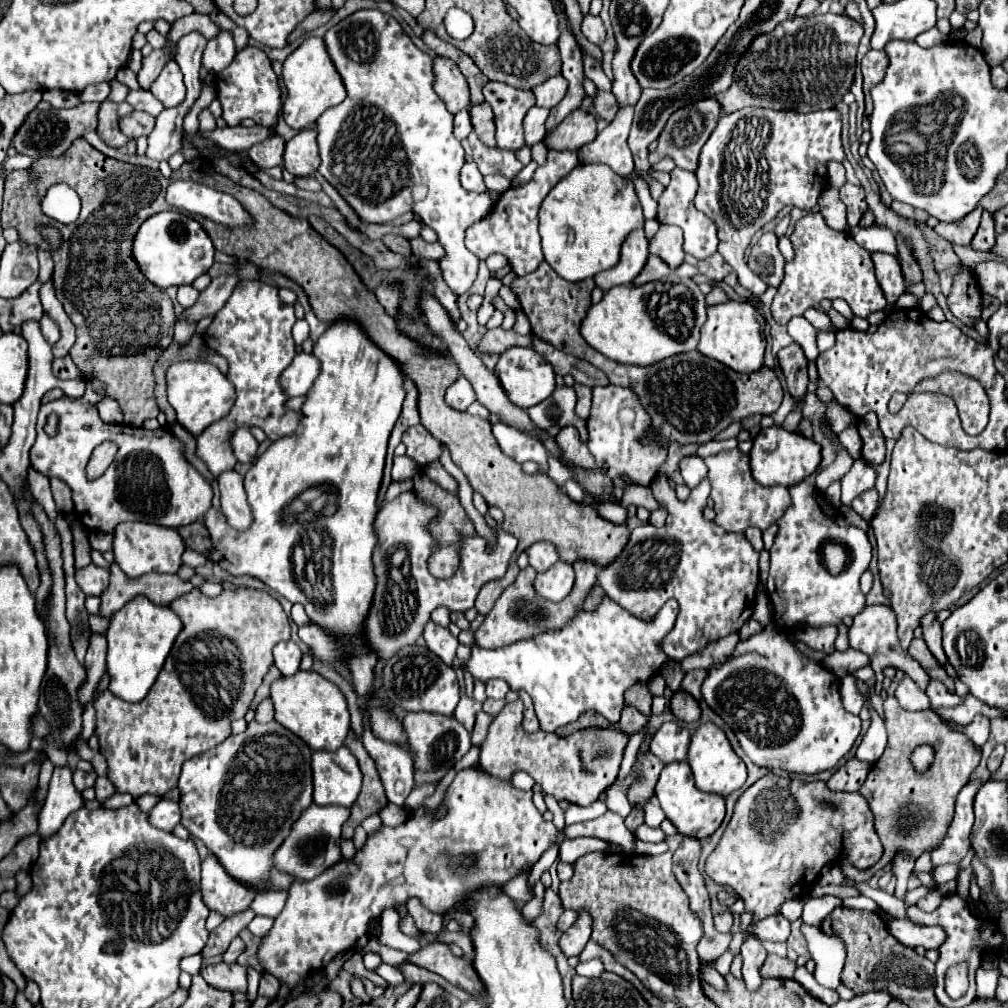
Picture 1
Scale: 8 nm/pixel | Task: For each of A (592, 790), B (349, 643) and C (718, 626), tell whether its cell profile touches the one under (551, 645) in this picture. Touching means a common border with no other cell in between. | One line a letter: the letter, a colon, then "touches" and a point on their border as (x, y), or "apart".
A: touches (546, 731)
B: apart
C: touches (652, 619)

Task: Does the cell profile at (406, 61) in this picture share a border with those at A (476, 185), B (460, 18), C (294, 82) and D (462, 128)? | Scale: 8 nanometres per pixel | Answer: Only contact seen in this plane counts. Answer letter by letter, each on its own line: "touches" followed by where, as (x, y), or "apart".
A: touches (464, 187)
B: apart
C: touches (338, 74)
D: touches (452, 129)

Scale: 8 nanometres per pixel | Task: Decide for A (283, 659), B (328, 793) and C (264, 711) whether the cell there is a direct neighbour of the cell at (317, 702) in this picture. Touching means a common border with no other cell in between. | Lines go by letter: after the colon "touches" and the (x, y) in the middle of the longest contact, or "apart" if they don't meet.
A: touches (291, 675)
B: touches (329, 750)
C: touches (273, 707)

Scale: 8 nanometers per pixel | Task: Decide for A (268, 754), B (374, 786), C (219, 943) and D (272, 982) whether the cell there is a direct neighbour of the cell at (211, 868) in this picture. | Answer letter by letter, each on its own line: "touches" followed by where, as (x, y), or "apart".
A: touches (230, 875)
B: apart
C: touches (237, 913)
D: apart

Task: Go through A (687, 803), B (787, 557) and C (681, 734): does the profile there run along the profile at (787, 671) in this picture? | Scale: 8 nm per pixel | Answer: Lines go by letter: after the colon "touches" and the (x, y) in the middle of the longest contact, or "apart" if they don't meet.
A: apart
B: touches (778, 625)
C: apart

